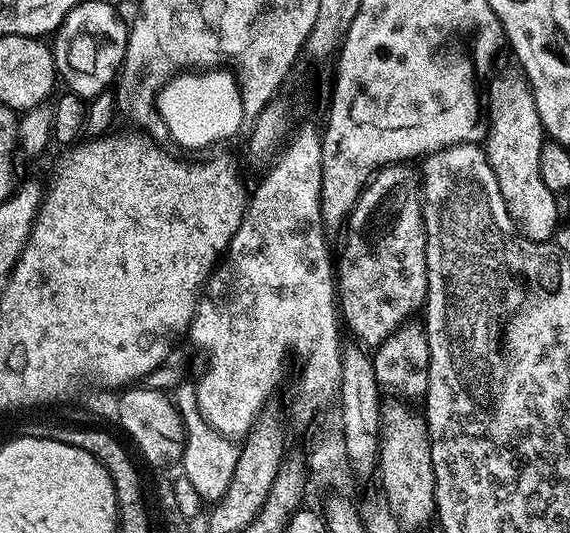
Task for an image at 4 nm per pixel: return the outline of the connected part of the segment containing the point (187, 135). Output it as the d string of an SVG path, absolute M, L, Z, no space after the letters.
M225 68L181 72L166 83L155 99L155 110L162 119L173 141L184 149L204 149L220 141L232 138L244 125L242 91L233 72Z

